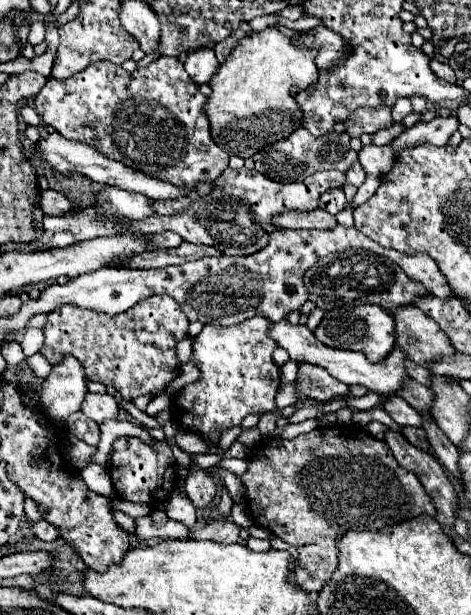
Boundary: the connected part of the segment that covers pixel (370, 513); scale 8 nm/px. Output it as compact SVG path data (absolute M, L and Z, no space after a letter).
M337 424L315 428L313 432L293 440L281 440L275 436L261 438L261 442L249 450L245 460L247 470L239 476L239 480L247 492L251 520L297 548L299 558L295 578L305 592L319 592L321 586L331 578L339 560L335 544L349 530L381 530L383 526L393 526L419 514L437 514L417 476L397 464L393 452L383 440L369 436L357 426Z

